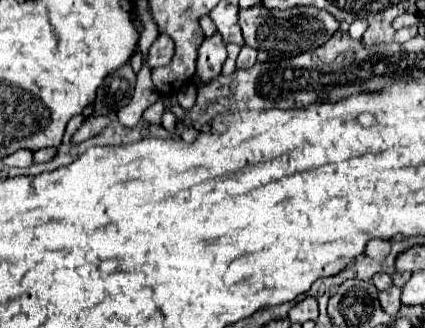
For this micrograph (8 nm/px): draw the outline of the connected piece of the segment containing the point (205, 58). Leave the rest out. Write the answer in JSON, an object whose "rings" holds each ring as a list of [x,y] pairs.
{"rings":[[[217,32],[215,36],[205,38],[197,58],[197,86],[203,86],[205,82],[217,78],[221,74],[221,66],[225,58],[227,58],[227,52],[221,40],[221,34]]]}

